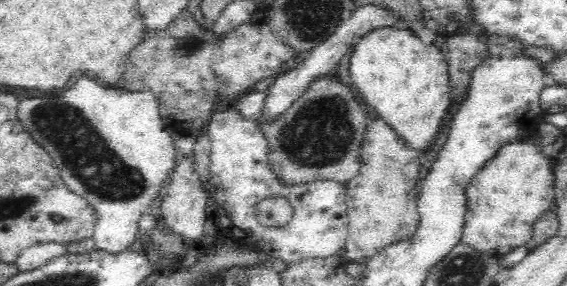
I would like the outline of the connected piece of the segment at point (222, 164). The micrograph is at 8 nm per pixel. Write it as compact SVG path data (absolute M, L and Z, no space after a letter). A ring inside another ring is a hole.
M222 108L212 114L207 134L211 153L209 156L210 184L216 191L214 198L216 208L212 220L232 239L252 244L272 258L280 258L285 263L291 263L304 257L327 257L336 254L344 248L347 239L347 210L345 205L346 188L337 180L306 181L306 184L285 184L280 175L270 165L268 157L268 139L264 136L257 121L250 121L239 115L237 109ZM283 196L293 208L290 222L283 227L267 227L257 221L255 207L265 198Z

